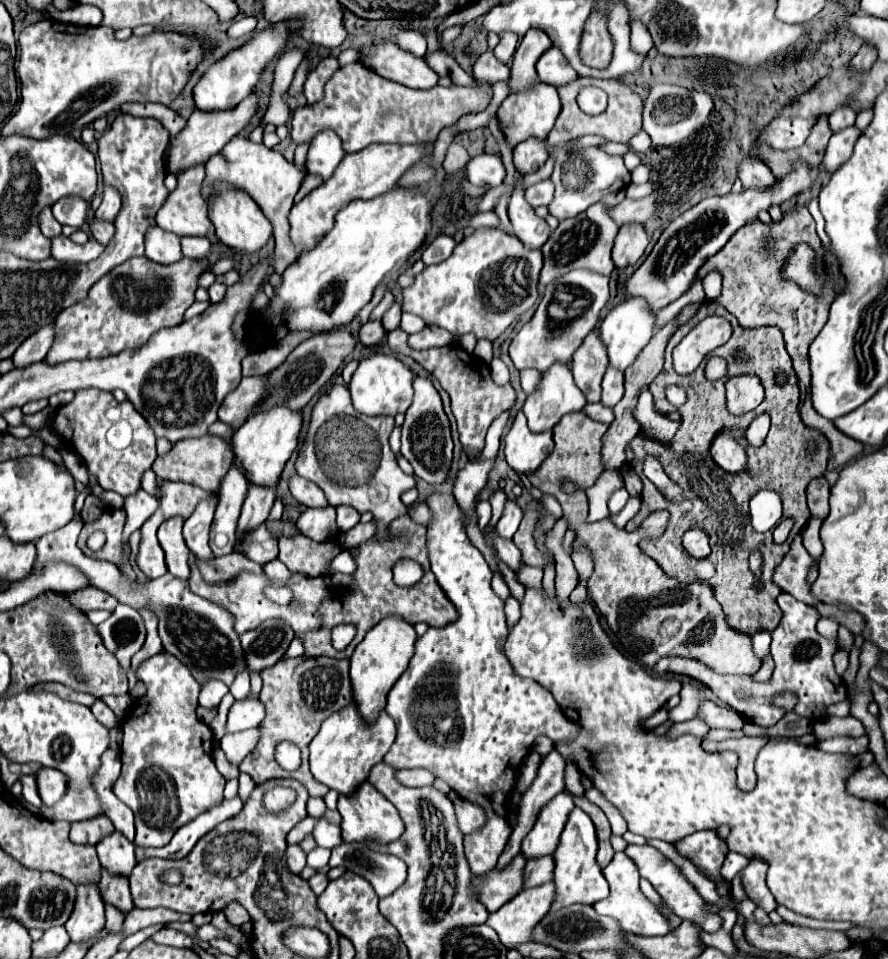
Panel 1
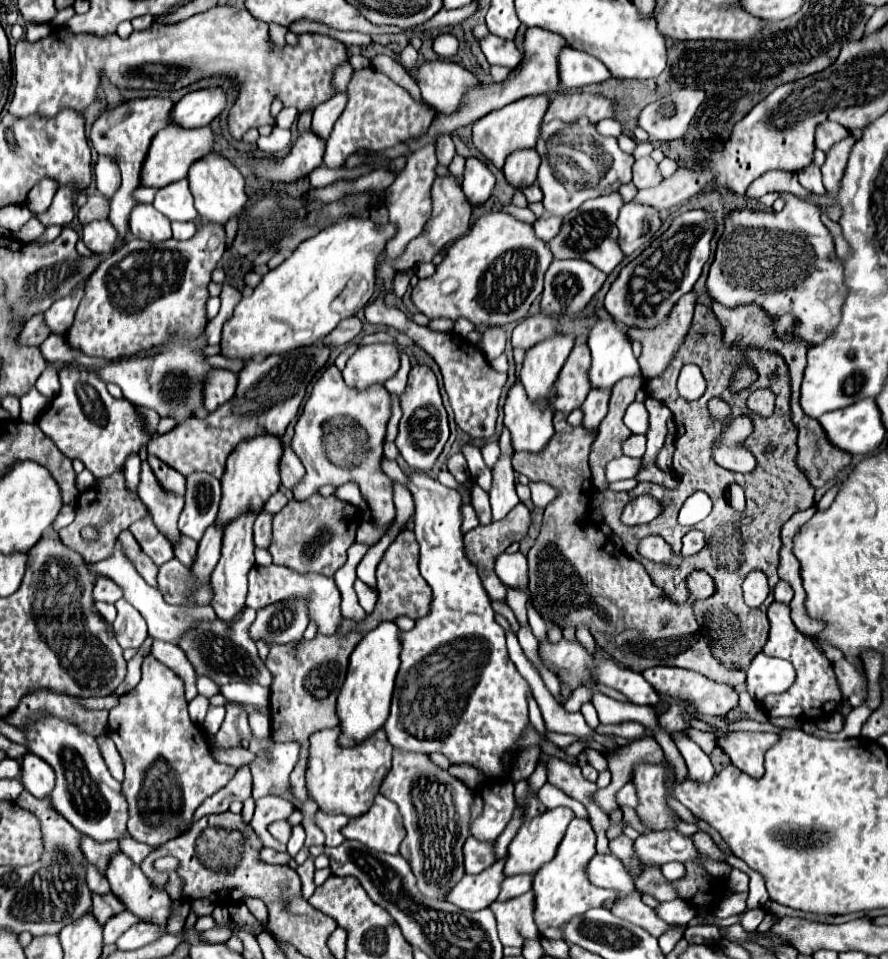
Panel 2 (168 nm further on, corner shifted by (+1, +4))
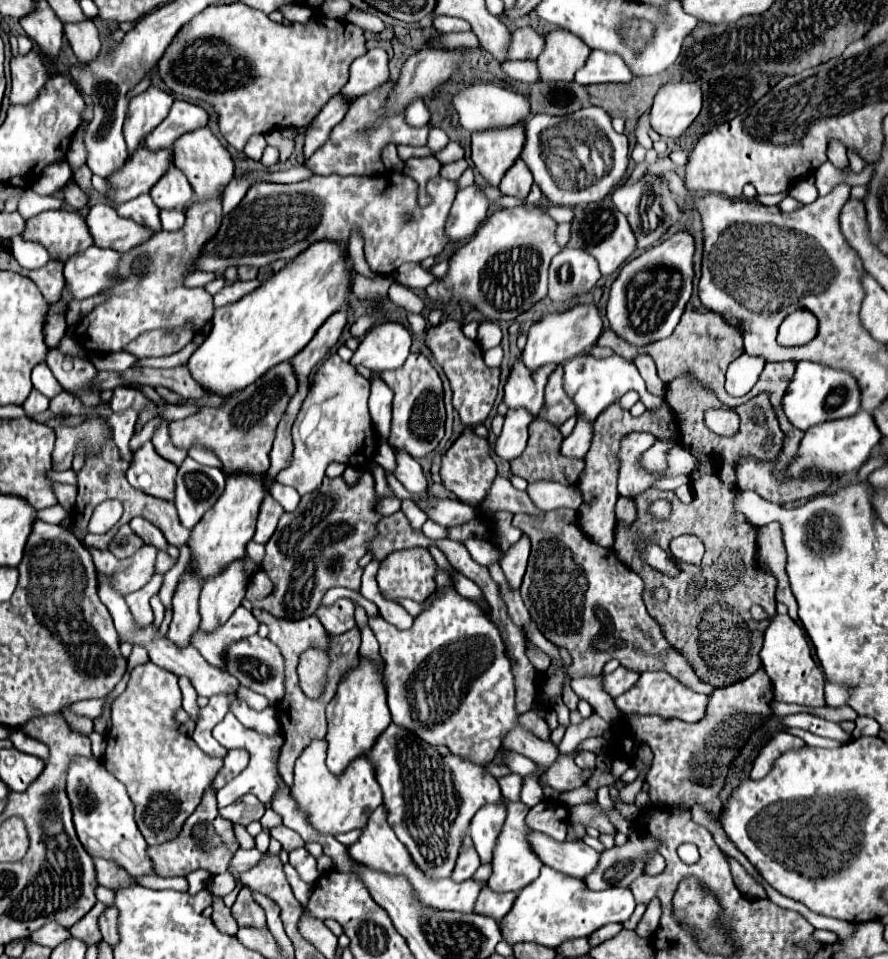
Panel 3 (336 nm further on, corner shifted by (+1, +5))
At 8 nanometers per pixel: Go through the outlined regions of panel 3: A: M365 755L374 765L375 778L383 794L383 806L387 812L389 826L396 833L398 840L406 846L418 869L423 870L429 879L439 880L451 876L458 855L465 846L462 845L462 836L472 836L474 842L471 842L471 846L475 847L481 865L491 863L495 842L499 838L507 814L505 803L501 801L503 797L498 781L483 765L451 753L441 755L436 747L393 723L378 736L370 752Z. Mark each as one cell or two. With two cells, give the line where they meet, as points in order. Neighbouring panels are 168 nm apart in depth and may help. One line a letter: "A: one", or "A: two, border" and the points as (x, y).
A: two, border (500, 800), (488, 802), (470, 819), (468, 835)

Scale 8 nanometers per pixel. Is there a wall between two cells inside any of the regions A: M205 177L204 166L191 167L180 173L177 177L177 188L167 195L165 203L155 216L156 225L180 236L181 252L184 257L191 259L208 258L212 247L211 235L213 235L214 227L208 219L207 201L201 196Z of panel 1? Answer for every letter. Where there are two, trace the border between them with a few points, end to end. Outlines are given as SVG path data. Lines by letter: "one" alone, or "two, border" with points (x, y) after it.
A: two, border (180, 236), (201, 235), (210, 237)

